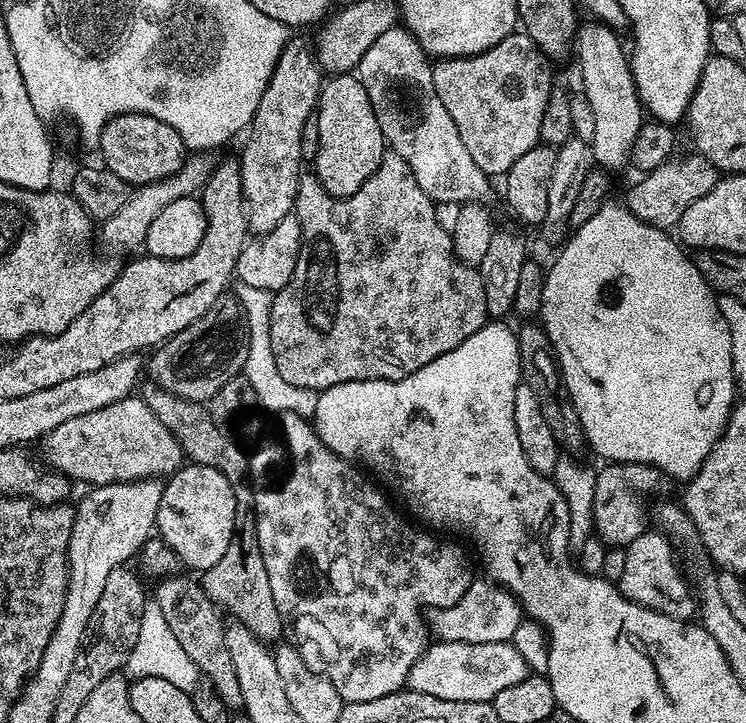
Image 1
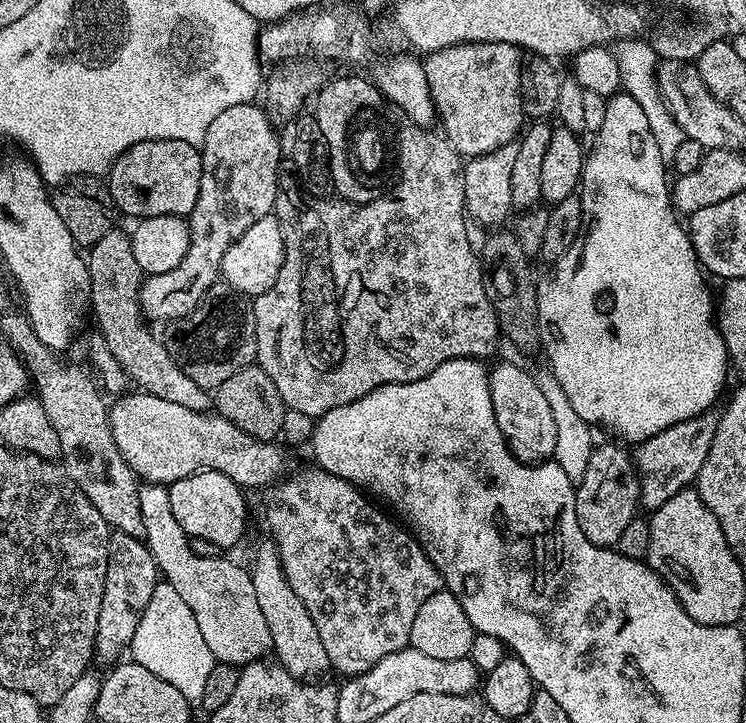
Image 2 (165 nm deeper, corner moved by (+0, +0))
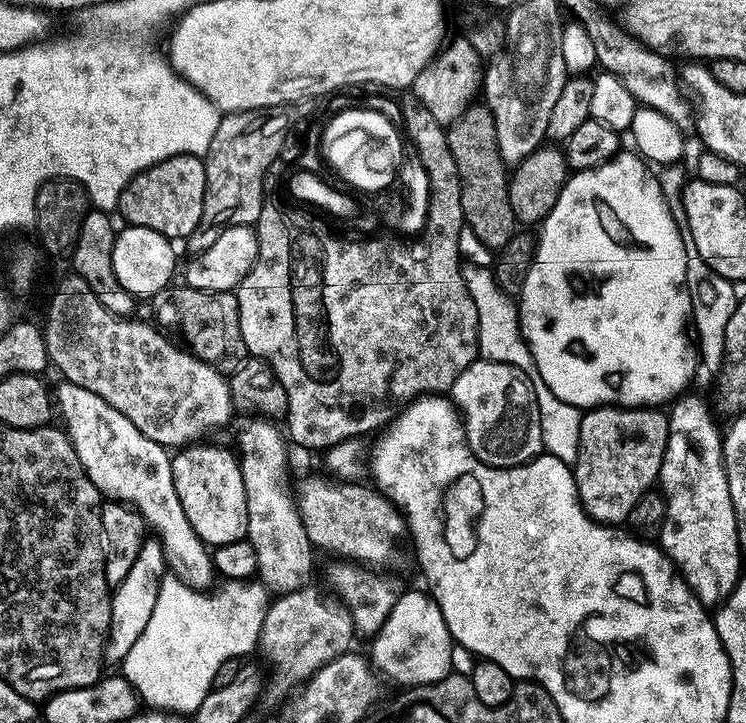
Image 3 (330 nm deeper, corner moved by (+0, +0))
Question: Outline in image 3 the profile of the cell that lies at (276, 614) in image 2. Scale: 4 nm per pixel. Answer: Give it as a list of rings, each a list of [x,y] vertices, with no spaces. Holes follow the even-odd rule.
[[[252,418],[247,422],[249,424],[240,434],[239,452],[242,482],[246,486],[246,539],[254,546],[254,554],[258,554],[259,583],[272,594],[296,592],[299,588],[309,587],[314,549],[306,534],[306,526],[302,526],[295,499],[284,493],[288,488],[289,445],[273,421]]]

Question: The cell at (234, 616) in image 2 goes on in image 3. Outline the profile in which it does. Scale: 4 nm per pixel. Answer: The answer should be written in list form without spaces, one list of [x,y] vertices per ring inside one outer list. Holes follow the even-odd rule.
[[[61,383],[58,392],[58,412],[64,415],[63,427],[68,433],[90,482],[101,497],[112,502],[127,504],[139,512],[145,525],[154,531],[164,551],[167,571],[186,586],[197,590],[211,589],[214,569],[209,549],[198,538],[182,502],[178,502],[178,490],[174,490],[172,456],[164,445],[146,438],[126,414],[118,414],[98,394],[90,394],[77,384]]]

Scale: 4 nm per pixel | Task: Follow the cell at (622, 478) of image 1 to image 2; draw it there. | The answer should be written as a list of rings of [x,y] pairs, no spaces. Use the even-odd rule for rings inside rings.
[[[709,410],[700,416],[690,418],[686,422],[678,422],[649,440],[641,440],[634,448],[634,463],[640,476],[640,508],[655,510],[661,508],[674,494],[683,488],[693,487],[702,470],[702,462],[706,462],[706,454],[710,454],[710,442],[714,442],[714,434],[718,430],[719,415]]]

